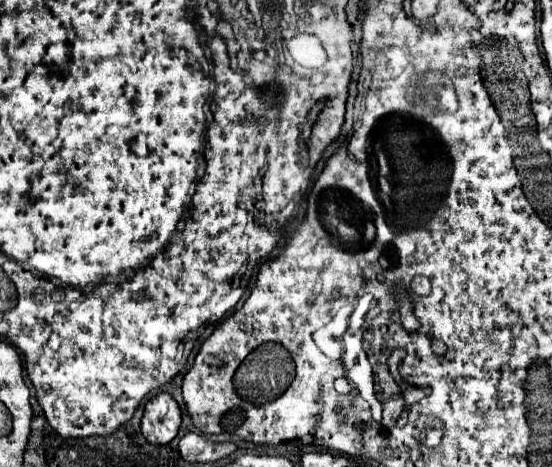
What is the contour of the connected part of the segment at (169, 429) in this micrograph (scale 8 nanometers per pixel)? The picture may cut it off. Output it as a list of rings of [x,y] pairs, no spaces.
[[[157,394],[145,404],[141,434],[149,444],[167,444],[171,442],[181,426],[181,410],[169,394]]]

